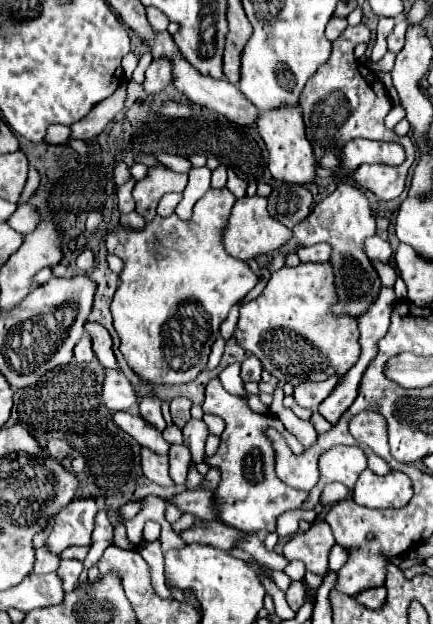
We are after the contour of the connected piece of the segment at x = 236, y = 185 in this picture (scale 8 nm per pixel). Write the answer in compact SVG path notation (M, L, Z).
M228 168L227 188L229 188L237 198L245 196L245 188L247 188L247 184L245 184L245 180L240 178L232 168Z

